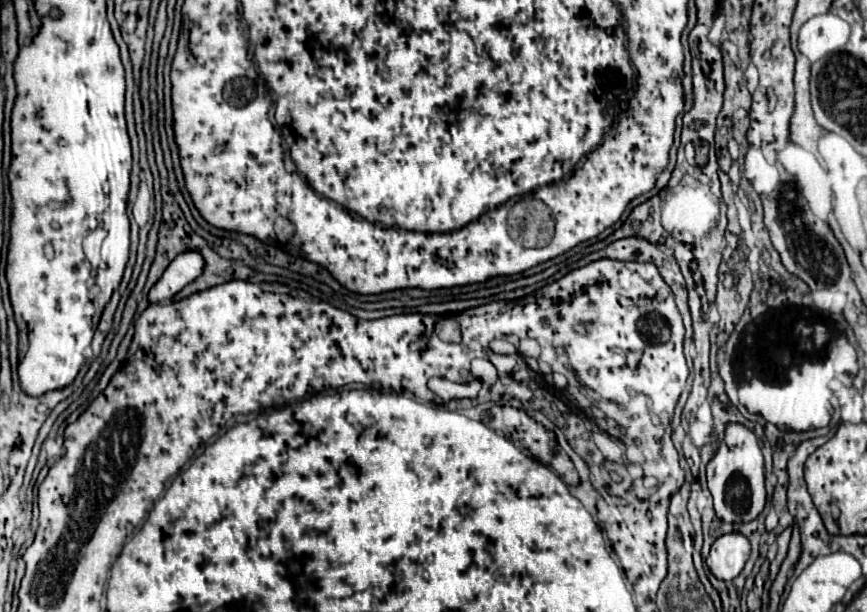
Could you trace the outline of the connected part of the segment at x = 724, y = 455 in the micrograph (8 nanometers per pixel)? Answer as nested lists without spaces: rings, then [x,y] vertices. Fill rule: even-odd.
[[[727,423],[723,439],[707,463],[707,483],[715,501],[717,517],[727,523],[753,521],[765,505],[763,479],[763,453],[755,433],[741,423]]]

